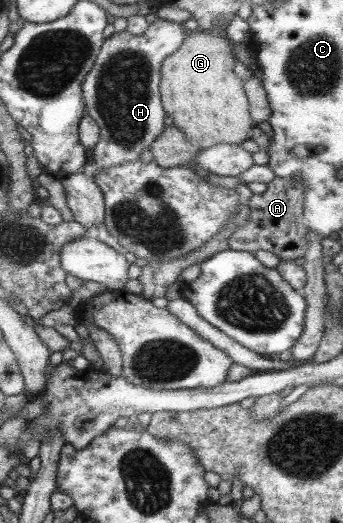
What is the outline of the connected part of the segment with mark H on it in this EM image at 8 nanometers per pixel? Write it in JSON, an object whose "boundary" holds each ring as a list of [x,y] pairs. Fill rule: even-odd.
{"boundary":[[[158,18],[148,23],[147,29],[141,35],[131,35],[123,30],[119,33],[113,32],[104,39],[93,65],[81,84],[84,114],[91,117],[99,128],[100,138],[97,143],[93,144],[91,151],[93,168],[105,169],[105,167],[113,167],[117,163],[129,163],[133,159],[139,159],[139,153],[145,147],[149,147],[153,139],[166,127],[163,124],[166,114],[162,108],[158,90],[160,65],[168,55],[177,50],[186,33],[187,30],[183,24]]]}

